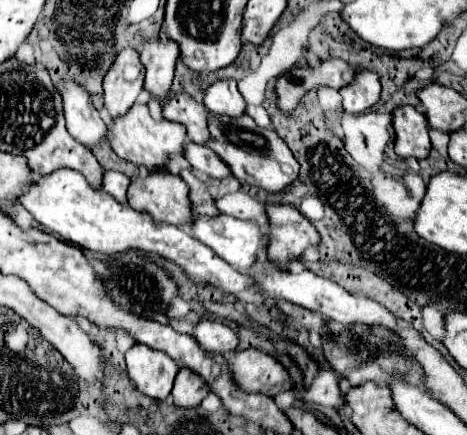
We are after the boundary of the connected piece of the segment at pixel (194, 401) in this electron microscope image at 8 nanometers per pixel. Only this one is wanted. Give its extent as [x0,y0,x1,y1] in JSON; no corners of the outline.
[172,368,210,408]

